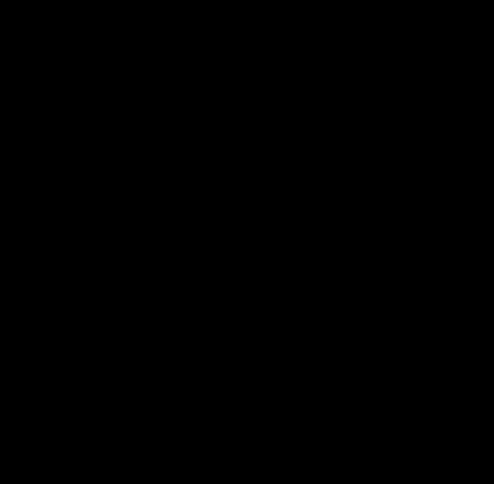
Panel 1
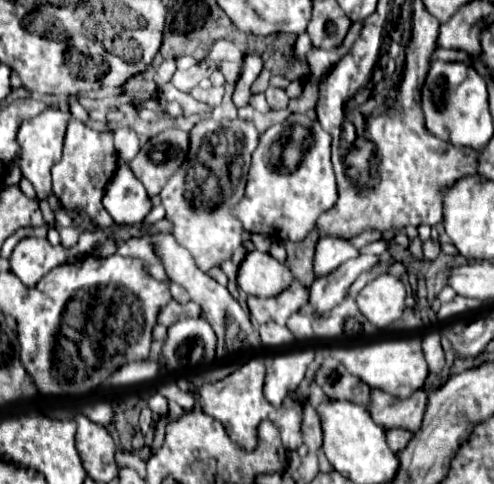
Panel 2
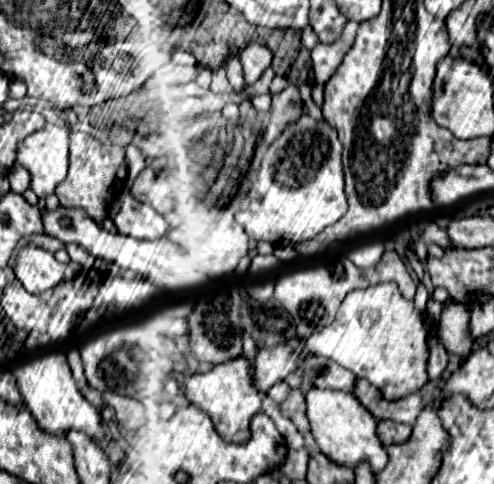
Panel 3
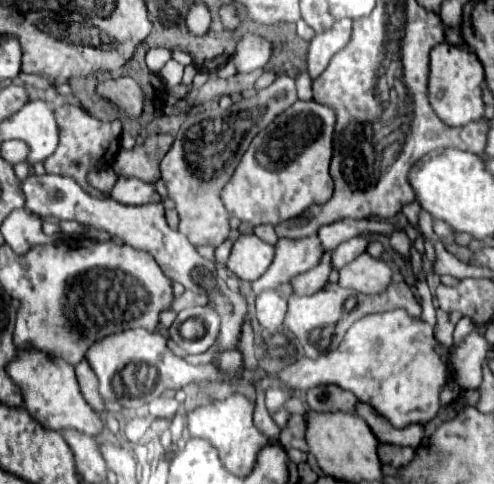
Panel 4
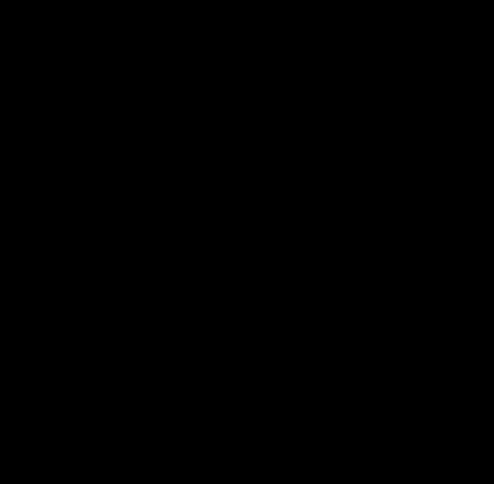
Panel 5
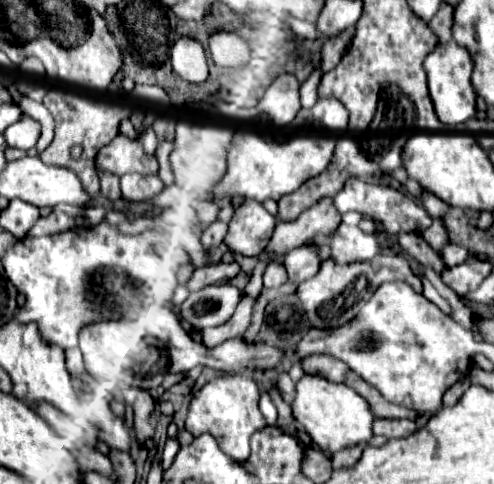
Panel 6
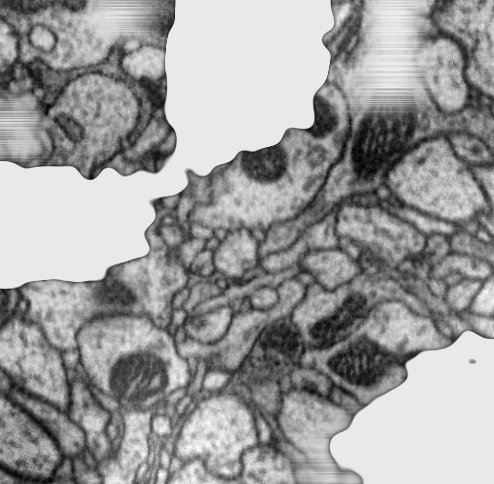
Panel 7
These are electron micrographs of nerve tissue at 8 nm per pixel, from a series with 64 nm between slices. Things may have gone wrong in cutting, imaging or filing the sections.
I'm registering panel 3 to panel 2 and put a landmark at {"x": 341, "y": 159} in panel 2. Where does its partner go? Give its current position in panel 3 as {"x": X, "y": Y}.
{"x": 351, "y": 167}

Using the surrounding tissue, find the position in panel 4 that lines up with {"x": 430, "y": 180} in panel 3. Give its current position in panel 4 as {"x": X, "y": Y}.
{"x": 421, "y": 167}

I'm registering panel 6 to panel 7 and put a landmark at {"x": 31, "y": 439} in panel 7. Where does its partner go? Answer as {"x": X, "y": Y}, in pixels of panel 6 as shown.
{"x": 30, "y": 436}

